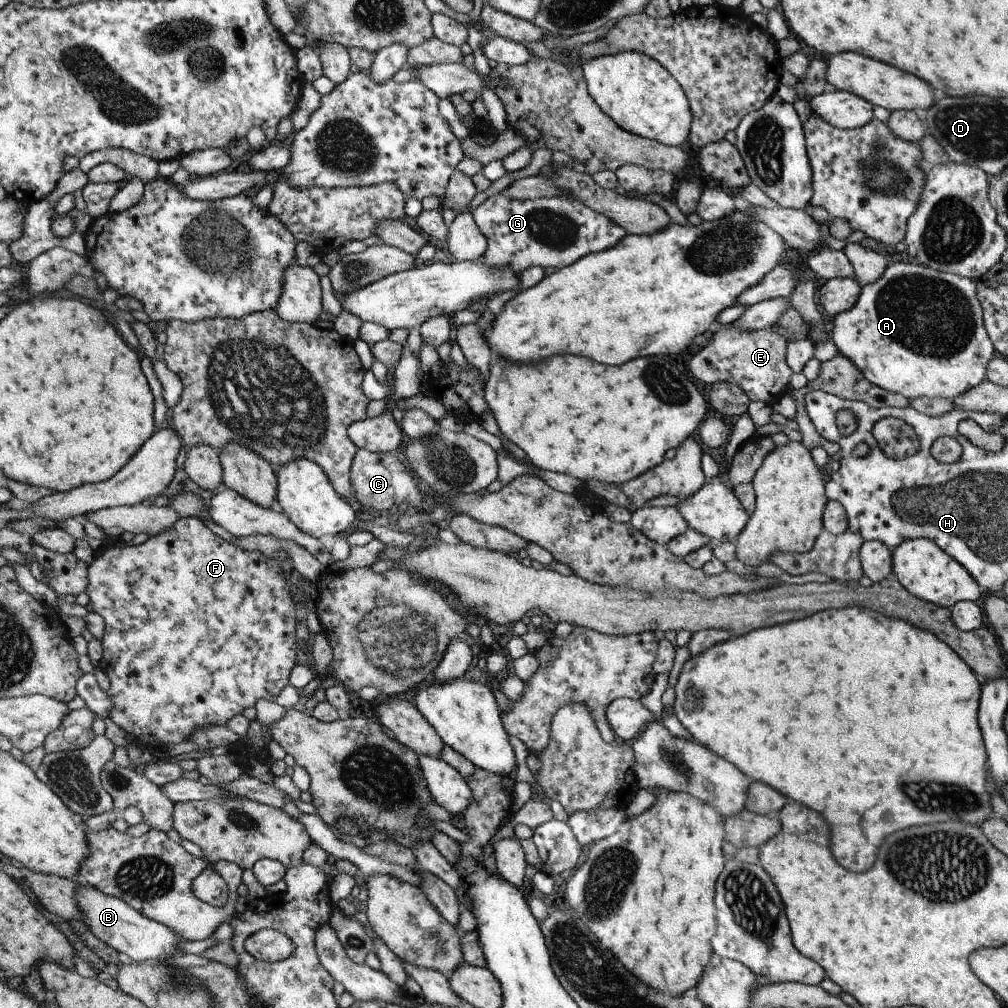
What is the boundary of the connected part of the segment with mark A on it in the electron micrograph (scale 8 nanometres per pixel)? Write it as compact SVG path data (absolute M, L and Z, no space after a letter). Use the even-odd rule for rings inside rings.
M912 260L910 263L896 262L895 264L890 264L890 266L888 265L884 274L876 282L862 286L858 300L852 308L837 314L831 318L829 323L830 338L835 342L840 354L849 358L872 384L884 390L901 394L909 401L918 397L944 397L945 399L953 400L953 398L960 396L969 388L986 380L986 365L994 356L995 348L983 323L983 310L977 297L977 284L975 281L954 273L934 270L929 266L920 265Z

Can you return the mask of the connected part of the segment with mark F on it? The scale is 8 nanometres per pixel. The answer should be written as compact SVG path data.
M184 517L174 523L172 528L151 536L140 545L109 543L96 552L89 564L88 586L85 592L90 597L89 608L105 620L105 631L101 644L105 648L102 668L111 682L107 693L112 697L114 706L111 719L123 728L138 747L148 750L161 748L164 744L176 744L188 741L192 731L198 727L226 725L243 710L255 706L260 699L264 702L274 701L280 691L288 685L290 670L296 666L296 604L292 600L286 576L278 568L276 559L266 558L257 550L247 551L230 544L227 540L214 534L202 520L196 517Z

